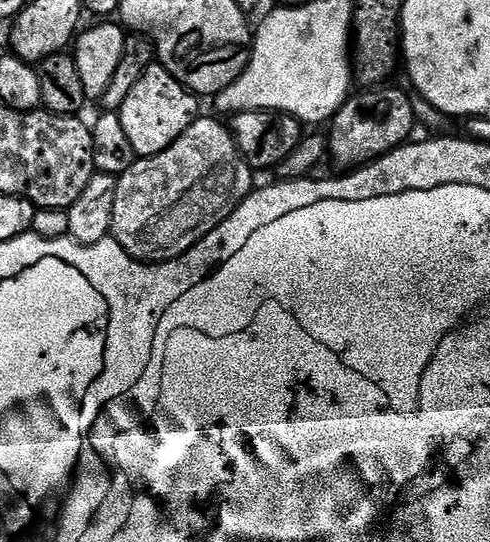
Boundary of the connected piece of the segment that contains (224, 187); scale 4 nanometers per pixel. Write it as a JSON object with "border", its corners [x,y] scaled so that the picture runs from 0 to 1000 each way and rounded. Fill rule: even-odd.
{"border":[[[400,218],[388,238],[380,238],[380,245],[331,282],[280,292],[269,308],[239,328],[224,434],[249,452],[255,467],[286,485],[337,485],[341,478],[380,469],[420,437],[420,430],[453,415],[453,408],[461,408],[461,400],[469,400],[469,393],[478,393],[478,386],[486,386],[494,369],[518,351],[516,310],[506,306],[473,258],[471,240],[441,220],[416,218]]]}

